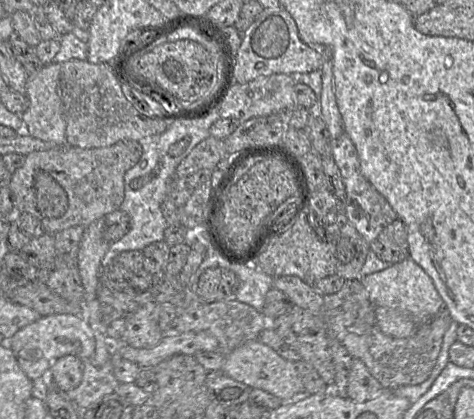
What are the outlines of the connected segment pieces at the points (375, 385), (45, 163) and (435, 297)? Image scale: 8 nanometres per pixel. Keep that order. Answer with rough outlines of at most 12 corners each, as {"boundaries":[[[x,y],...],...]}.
{"boundaries":[[[353,359],[347,397],[362,403],[384,388],[366,365]],[[136,140],[31,152],[8,186],[44,233],[120,209]],[[410,257],[363,277],[379,329],[409,337],[444,309]]]}

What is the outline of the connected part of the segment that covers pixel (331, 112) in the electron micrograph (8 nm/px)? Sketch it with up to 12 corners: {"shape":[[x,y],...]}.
{"shape":[[308,44],[323,56],[317,113],[330,140],[344,132],[333,81],[330,46]]}

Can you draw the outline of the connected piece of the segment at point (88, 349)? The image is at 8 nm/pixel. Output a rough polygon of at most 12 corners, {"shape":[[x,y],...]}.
{"shape":[[81,313],[41,316],[7,343],[33,382],[63,356],[89,361]]}

